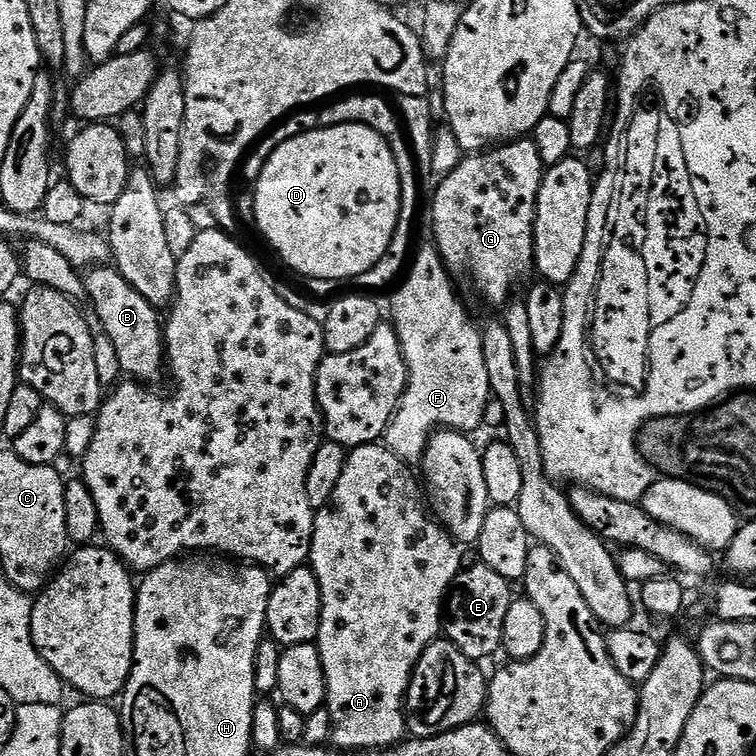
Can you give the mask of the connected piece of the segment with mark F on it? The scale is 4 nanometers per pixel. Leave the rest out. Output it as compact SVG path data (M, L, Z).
M428 242L425 248L419 248L415 249L410 267L399 281L400 289L392 296L390 323L398 334L406 358L408 385L400 399L398 410L393 414L382 437L386 447L410 466L419 465L423 461L426 446L435 432L451 430L465 434L475 433L475 428L483 422L484 415L488 412L488 400L493 399L490 374L486 374L481 329L472 325L467 310L460 305L460 300L456 297L457 285L449 276L448 267L444 265L444 259L435 243Z

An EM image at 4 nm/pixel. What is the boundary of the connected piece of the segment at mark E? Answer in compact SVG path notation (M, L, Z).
M479 562L473 564L473 568L465 567L461 570L452 583L446 597L446 611L442 616L442 632L451 644L458 646L458 650L466 654L466 658L484 662L487 656L501 651L504 642L502 626L506 626L506 610L510 610L514 593L512 593L513 585L506 578L502 578L502 574L494 574L494 570L490 570L485 564Z

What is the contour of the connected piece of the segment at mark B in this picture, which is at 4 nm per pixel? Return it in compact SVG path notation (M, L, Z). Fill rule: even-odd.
M97 266L83 273L84 295L100 319L99 331L110 338L112 352L118 354L120 371L125 377L145 386L156 386L166 376L166 349L161 313L114 266Z

